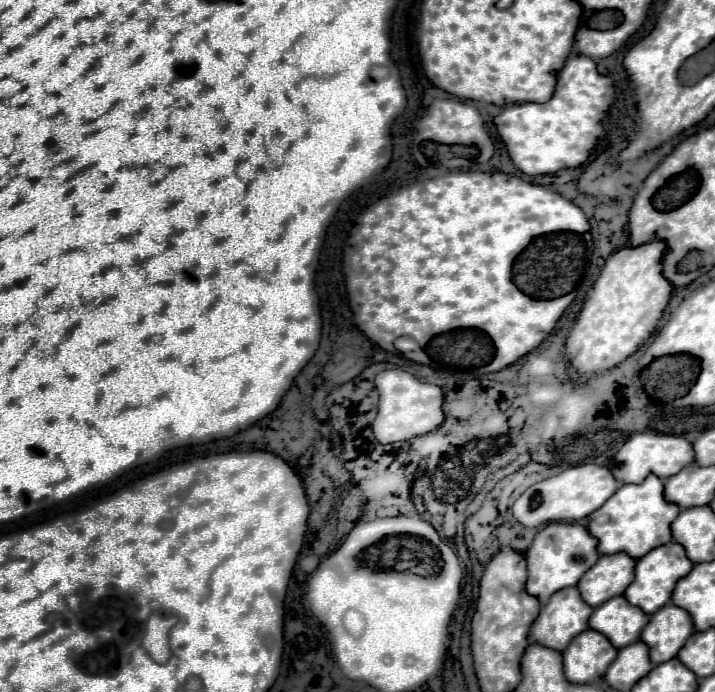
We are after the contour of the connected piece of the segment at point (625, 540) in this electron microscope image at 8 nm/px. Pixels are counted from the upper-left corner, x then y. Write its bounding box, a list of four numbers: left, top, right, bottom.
[588,475,680,559]

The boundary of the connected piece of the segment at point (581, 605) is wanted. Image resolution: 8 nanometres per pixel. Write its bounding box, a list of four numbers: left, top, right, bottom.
[530,587,594,651]

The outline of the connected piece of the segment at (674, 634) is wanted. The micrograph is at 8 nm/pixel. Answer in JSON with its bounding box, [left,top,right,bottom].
[642,603,694,665]

